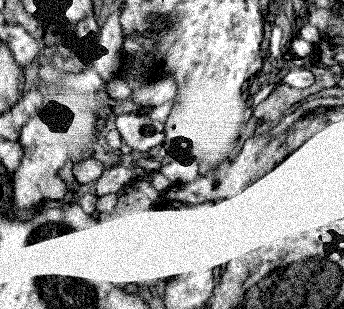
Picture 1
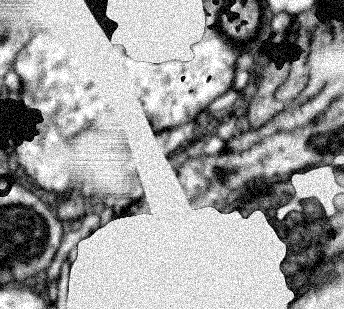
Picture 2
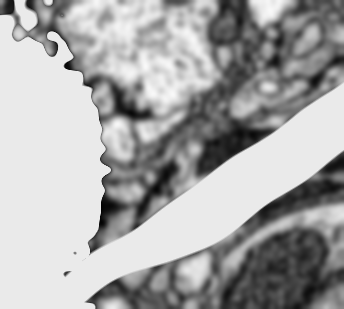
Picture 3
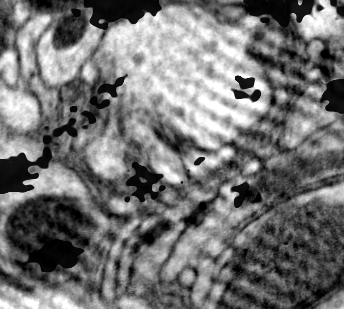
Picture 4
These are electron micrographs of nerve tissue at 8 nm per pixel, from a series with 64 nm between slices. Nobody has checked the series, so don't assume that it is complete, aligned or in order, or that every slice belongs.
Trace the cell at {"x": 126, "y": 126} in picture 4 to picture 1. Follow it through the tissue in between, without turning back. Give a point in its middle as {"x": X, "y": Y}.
{"x": 157, "y": 92}

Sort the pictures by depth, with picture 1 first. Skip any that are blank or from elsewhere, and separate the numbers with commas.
1, 3, 4, 2

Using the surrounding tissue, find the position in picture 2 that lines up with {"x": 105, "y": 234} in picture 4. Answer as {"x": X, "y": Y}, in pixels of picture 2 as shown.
{"x": 56, "y": 237}

